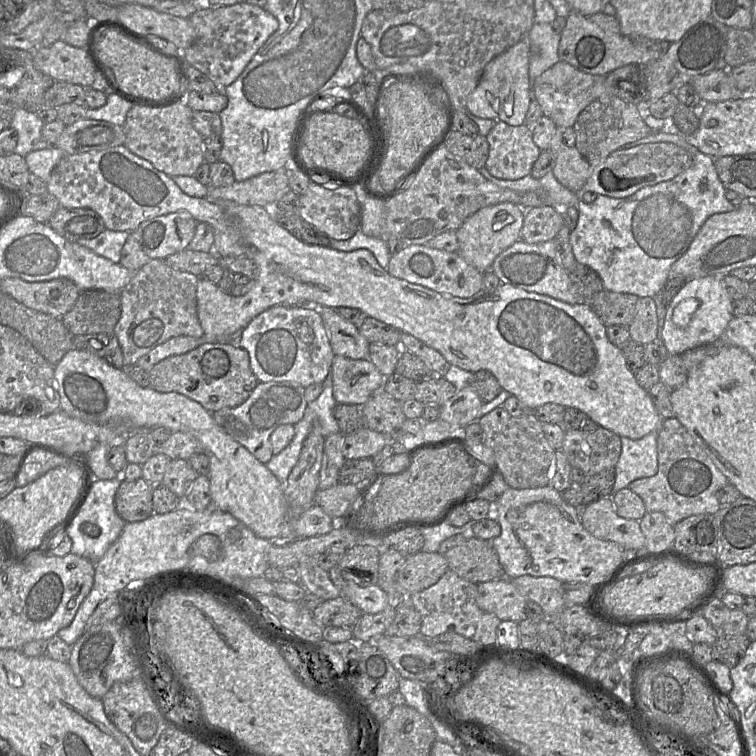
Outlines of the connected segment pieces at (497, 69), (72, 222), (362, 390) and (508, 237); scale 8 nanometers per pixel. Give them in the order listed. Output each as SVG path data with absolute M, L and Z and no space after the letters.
M528 39L521 40L492 59L485 66L477 87L468 97L467 110L476 117L502 121L511 126L525 124L531 102L529 64L530 45Z
M60 207L48 225L65 239L78 244L95 238L106 229L102 218L88 208Z
M334 355L331 364L333 396L337 404L362 406L383 386L384 377L368 359Z
M500 203L479 209L457 230L457 253L471 266L485 273L491 271L495 258L520 240L525 209L513 203Z

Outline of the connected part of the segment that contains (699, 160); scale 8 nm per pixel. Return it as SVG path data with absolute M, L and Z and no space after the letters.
M660 131L626 144L625 148L650 142L670 142L684 148L691 155L692 164L671 180L641 188L626 198L598 194L594 201L584 202L577 193L561 185L553 172L540 179L530 174L518 180L503 180L492 176L485 167L478 171L501 188L546 193L548 206L557 210L576 206L578 223L570 232L576 260L598 274L605 290L653 298L663 290L671 266L687 250L703 223L711 215L732 211L735 206L726 199L715 160L689 144L682 134Z

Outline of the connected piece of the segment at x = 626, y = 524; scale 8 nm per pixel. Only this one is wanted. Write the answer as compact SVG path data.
M611 497L578 509L584 528L596 538L618 543L625 549L645 550L646 539L639 521L620 517Z

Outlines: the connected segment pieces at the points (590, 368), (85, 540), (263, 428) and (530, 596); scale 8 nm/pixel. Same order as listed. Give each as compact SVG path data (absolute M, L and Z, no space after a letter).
M235 202L219 203L240 228L246 244L246 254L242 255L254 261L258 267L258 276L253 287L242 296L227 294L218 285L199 277L197 313L204 335L232 338L255 316L277 305L313 304L334 309L356 308L366 316L417 338L438 351L450 365L470 373L479 370L489 371L497 379L502 390L509 392L532 410L547 403L575 408L585 413L599 426L620 437L633 440L659 431L663 419L656 410L649 392L639 385L635 374L627 366L622 350L609 341L607 327L588 304L568 304L503 283L493 293L485 294L481 290L471 298L441 294L393 277L380 266L372 252L367 249L345 252L299 240L273 218L270 208Z
M117 473L113 479L94 481L78 516L66 530L72 541L71 553L96 563L118 539L126 523L116 512L114 498L124 480L123 473Z
M290 381L258 382L245 402L236 407L215 411L212 417L224 432L266 464L274 455L270 443L271 433L280 425L295 425L302 419L307 407L304 390L303 386Z
M523 575L510 581L527 601L533 601L542 608L545 619L555 616L565 607L563 582L556 578Z

